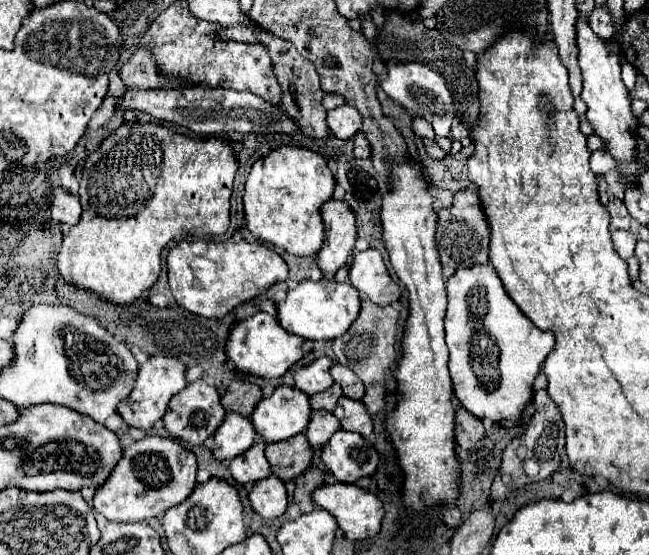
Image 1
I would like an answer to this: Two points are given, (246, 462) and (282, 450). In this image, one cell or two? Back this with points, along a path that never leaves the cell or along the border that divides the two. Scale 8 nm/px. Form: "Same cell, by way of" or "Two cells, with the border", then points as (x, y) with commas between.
Two cells, with the border (266, 444), (264, 450), (265, 457), (267, 458), (269, 465), (271, 466), (272, 474)

